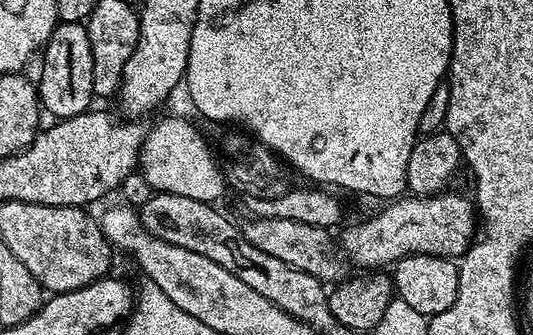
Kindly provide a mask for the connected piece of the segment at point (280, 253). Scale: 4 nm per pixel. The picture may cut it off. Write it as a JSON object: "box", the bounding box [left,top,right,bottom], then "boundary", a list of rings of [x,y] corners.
{"box":[242,218,346,284],"boundary":[[[252,218],[248,223],[243,223],[242,229],[250,244],[267,252],[269,256],[282,260],[282,264],[290,264],[302,272],[310,272],[310,276],[314,276],[319,282],[335,284],[345,277],[346,262],[338,251],[337,239],[332,239],[325,227],[302,224],[298,220]]]}

